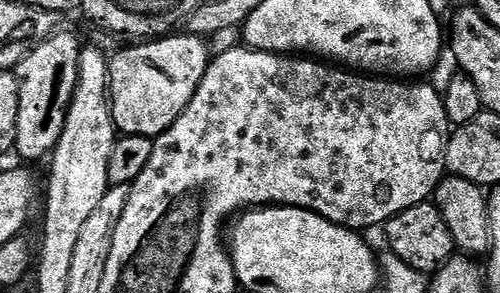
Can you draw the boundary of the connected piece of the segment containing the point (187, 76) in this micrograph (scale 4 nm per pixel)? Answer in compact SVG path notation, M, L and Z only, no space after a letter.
M164 35L158 39L147 39L142 43L131 43L128 49L120 48L110 58L109 96L111 98L111 118L120 134L132 137L157 138L189 107L201 79L205 79L205 71L211 65L213 56L211 46L204 38L182 35Z

